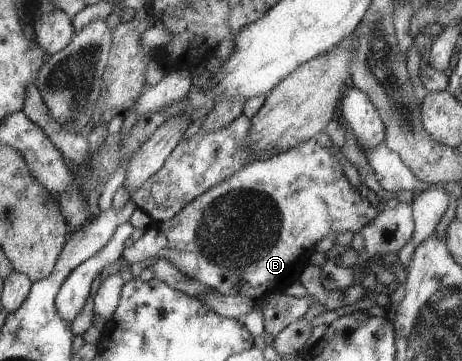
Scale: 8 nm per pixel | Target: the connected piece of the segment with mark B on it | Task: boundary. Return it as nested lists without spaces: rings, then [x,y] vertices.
[[[313,138],[295,149],[273,155],[271,159],[248,163],[231,178],[185,206],[175,218],[151,224],[139,240],[127,244],[122,257],[129,265],[145,259],[163,258],[173,263],[183,275],[205,283],[209,289],[226,296],[247,296],[256,301],[271,294],[283,294],[291,283],[299,281],[299,275],[310,264],[309,257],[319,239],[345,231],[357,233],[377,215],[377,207],[374,208],[347,181],[343,161]]]

